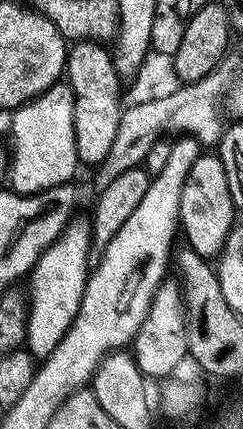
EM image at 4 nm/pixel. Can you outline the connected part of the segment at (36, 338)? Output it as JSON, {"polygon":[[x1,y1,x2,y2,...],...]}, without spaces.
{"polygon":[[73,219,63,233,54,241,36,260,30,275,27,277,26,299,28,301,28,332,26,335,26,347,33,357,43,358,53,352,62,342,64,335,70,330,74,318,80,309,80,300,84,297,84,287,88,281,90,260,88,264,88,251,94,248,92,239,91,219]]}

